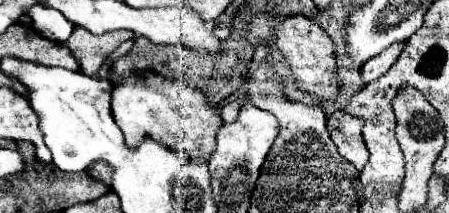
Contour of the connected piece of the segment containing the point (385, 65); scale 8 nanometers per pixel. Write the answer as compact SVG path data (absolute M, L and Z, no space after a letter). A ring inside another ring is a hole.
M390 46L390 50L384 50L382 54L378 54L378 58L370 58L370 62L366 62L366 66L360 68L362 80L366 84L378 80L396 62L398 52L402 52L402 46Z

